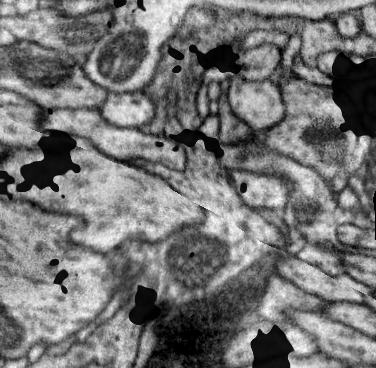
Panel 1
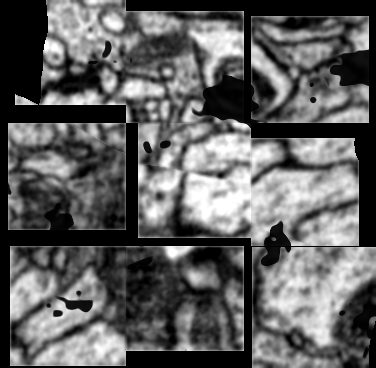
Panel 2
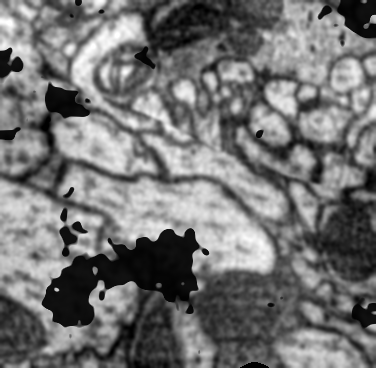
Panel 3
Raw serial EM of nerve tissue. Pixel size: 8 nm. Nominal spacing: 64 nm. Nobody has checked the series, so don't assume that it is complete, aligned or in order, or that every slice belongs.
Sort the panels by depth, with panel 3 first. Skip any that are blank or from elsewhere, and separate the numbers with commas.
3, 2, 1

